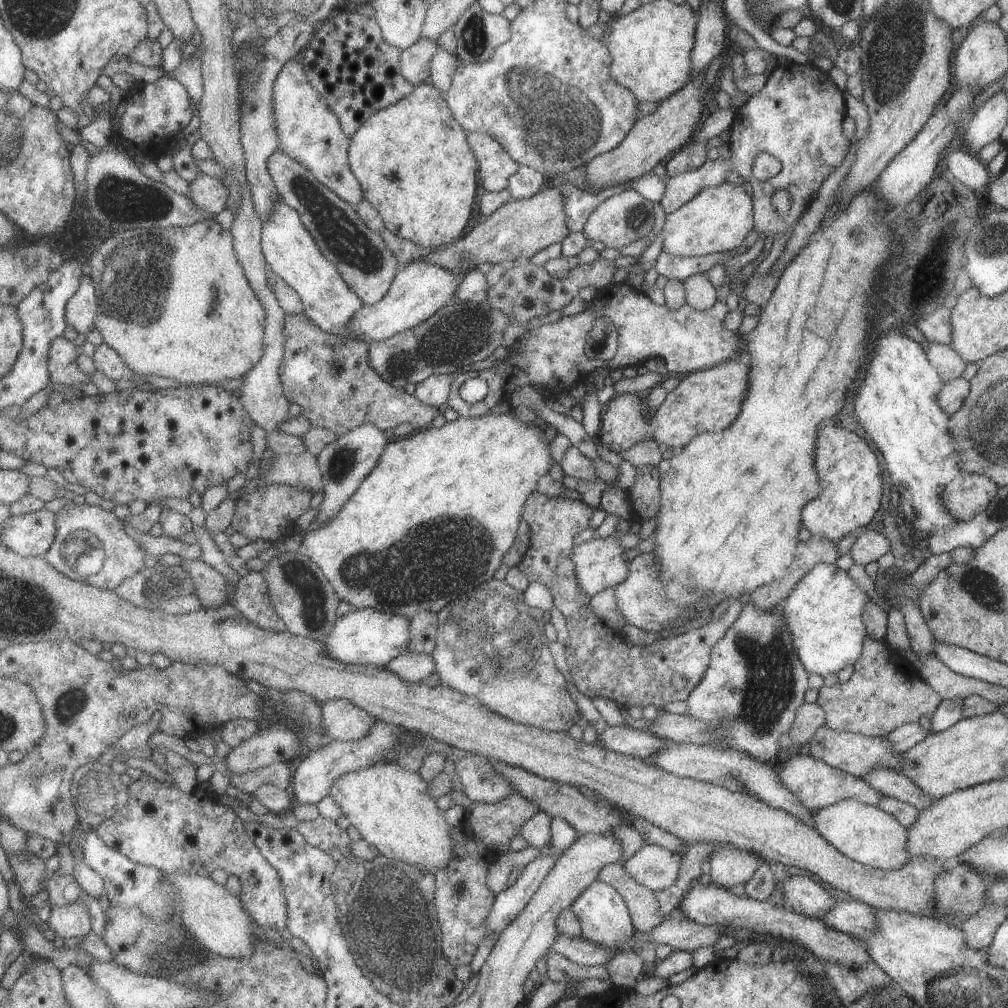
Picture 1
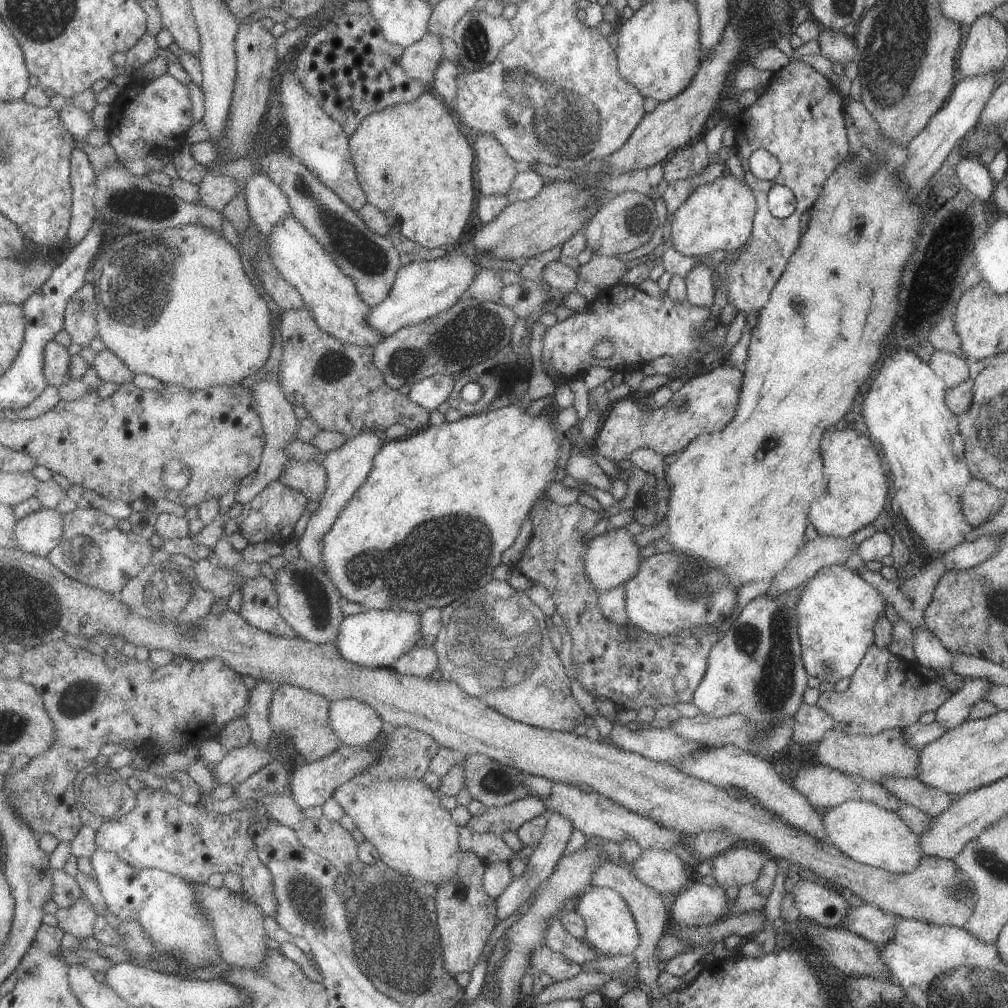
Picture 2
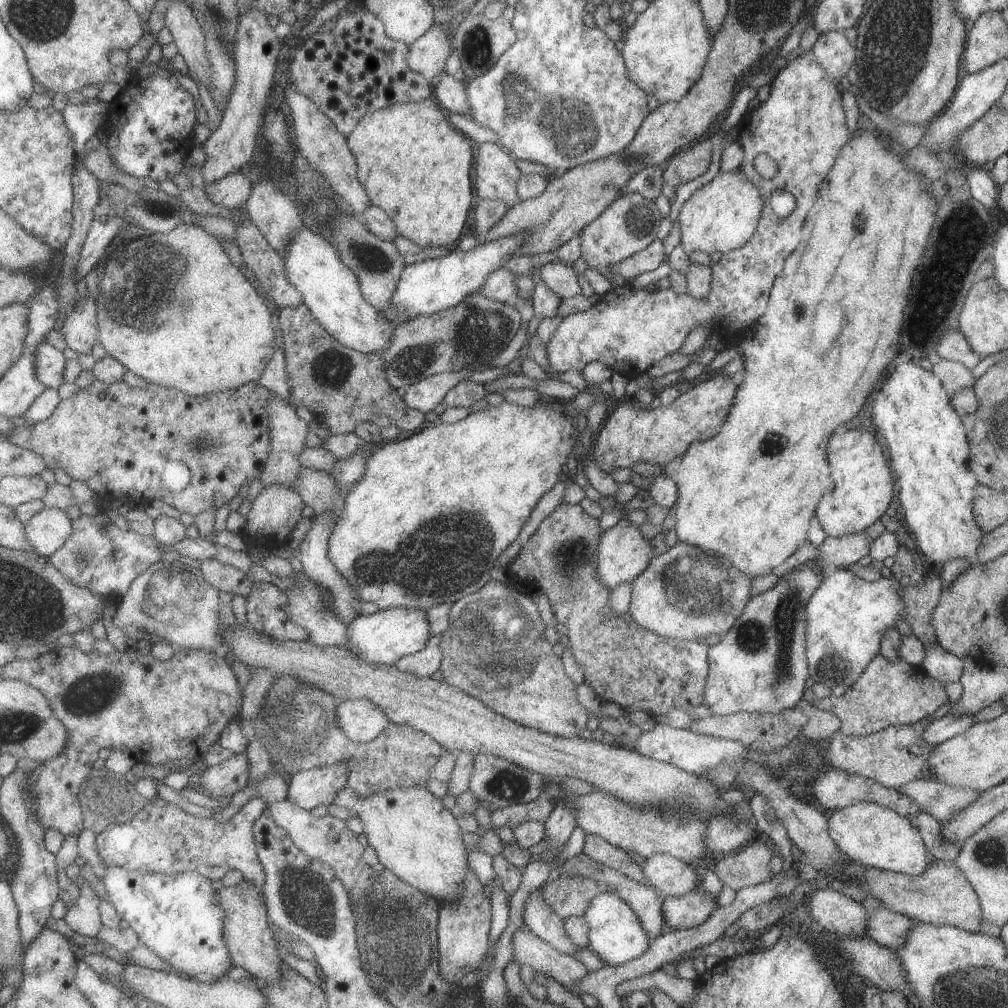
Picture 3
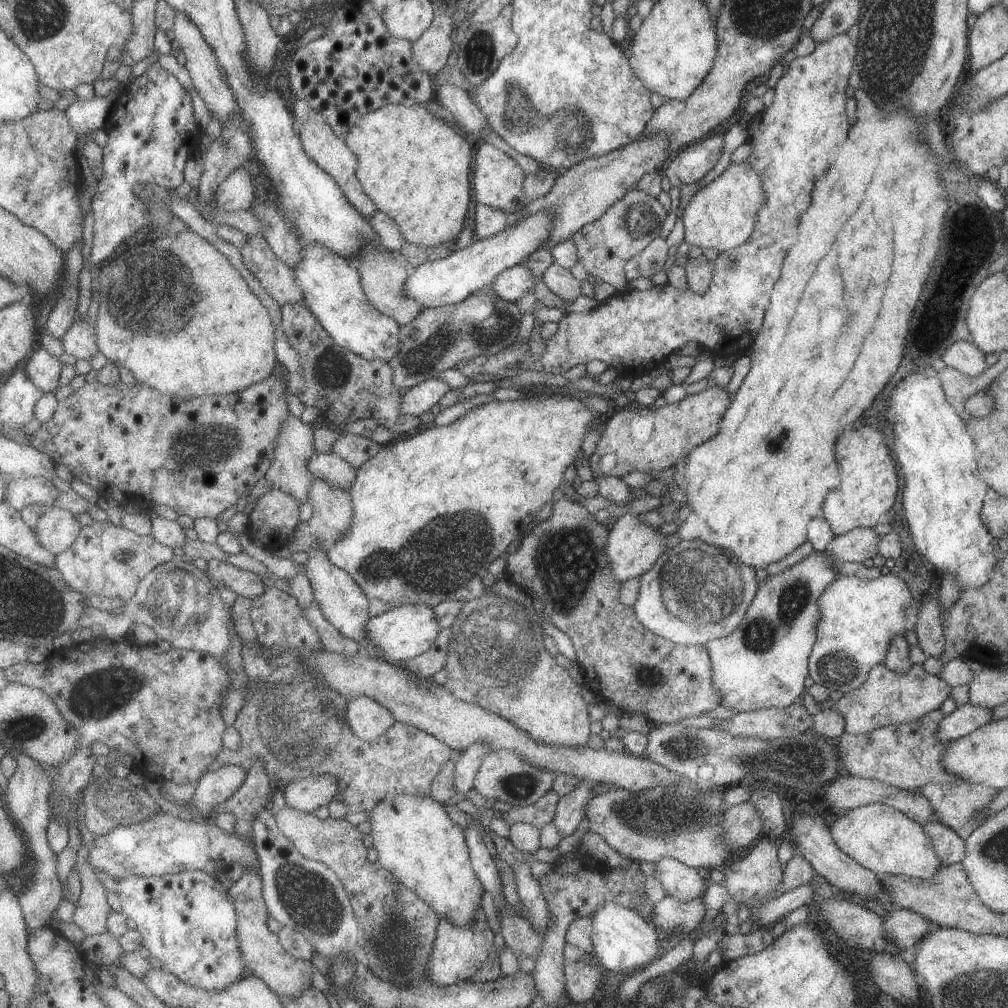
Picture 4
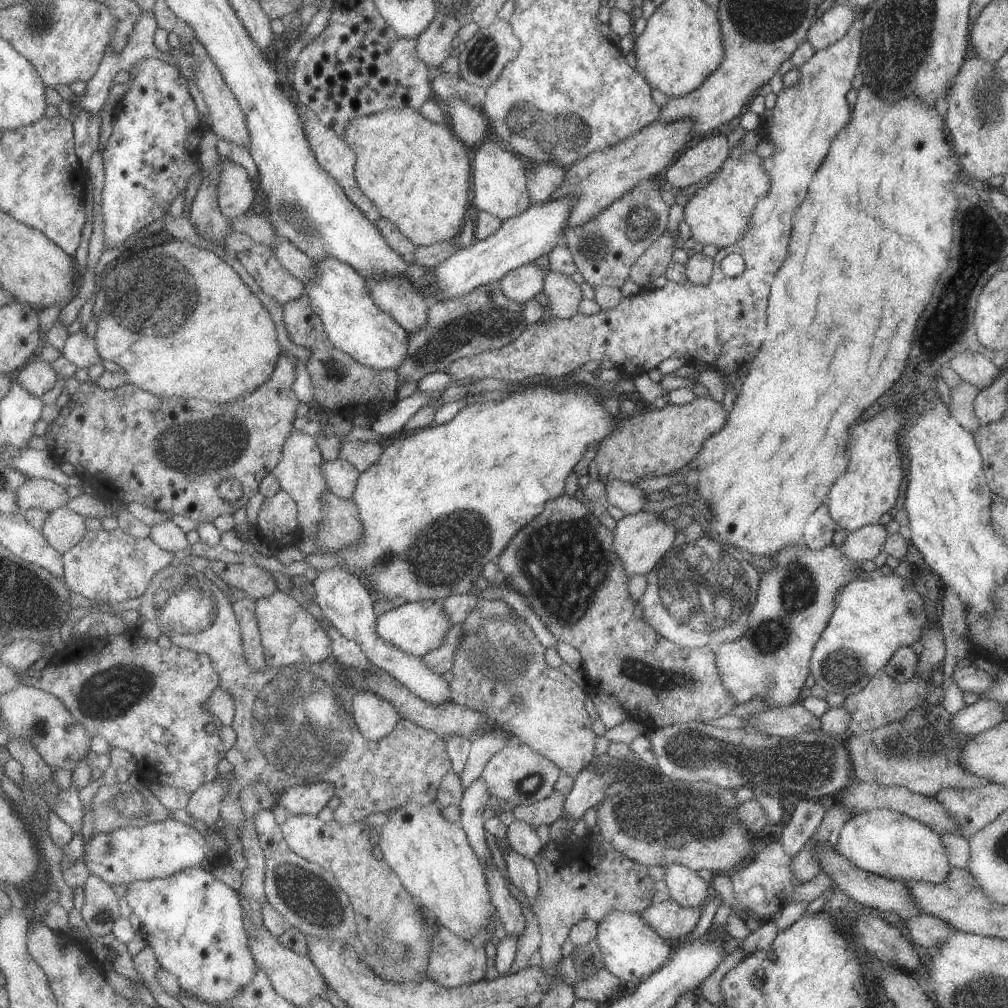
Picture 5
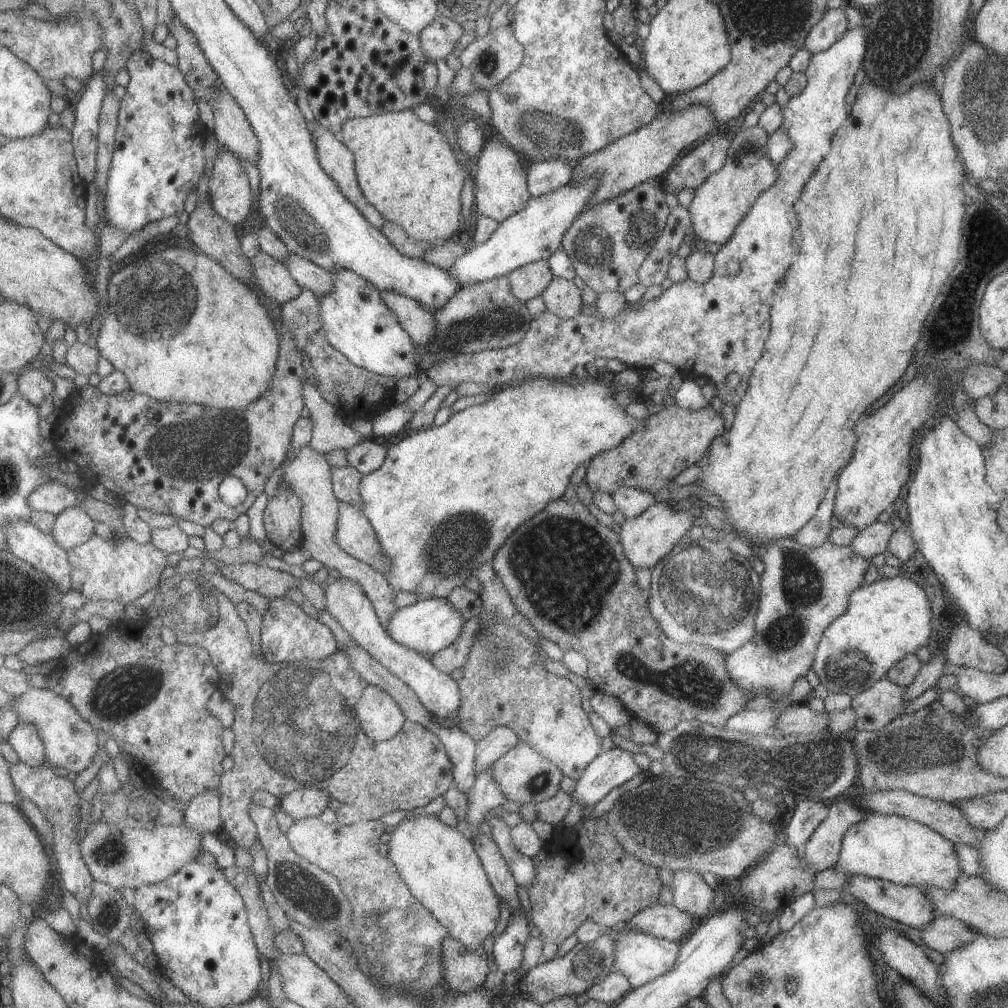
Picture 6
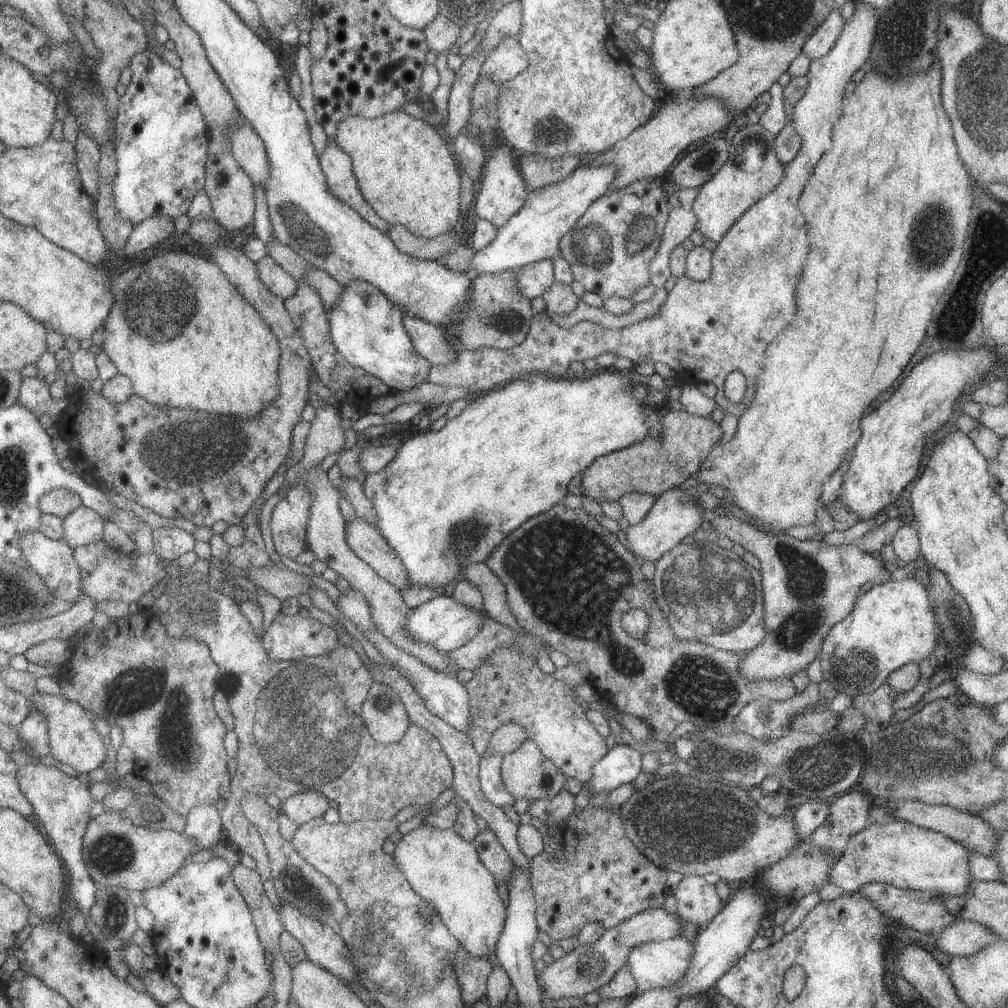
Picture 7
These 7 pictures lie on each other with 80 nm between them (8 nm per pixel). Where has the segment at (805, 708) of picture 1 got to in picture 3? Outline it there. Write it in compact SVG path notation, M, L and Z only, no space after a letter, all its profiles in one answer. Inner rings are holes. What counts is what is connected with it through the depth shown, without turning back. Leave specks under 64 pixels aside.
M803 698L797 706L807 716L807 723L801 730L803 738L829 740L835 732L841 730L841 720L836 714L820 710Z

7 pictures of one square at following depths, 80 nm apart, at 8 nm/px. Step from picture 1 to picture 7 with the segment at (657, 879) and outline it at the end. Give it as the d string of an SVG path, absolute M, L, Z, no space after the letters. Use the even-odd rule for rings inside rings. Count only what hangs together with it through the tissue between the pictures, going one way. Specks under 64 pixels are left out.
M685 875L678 883L675 897L677 898L677 916L680 920L693 922L700 930L706 928L725 907L722 898L716 892L716 885L708 883L704 877Z

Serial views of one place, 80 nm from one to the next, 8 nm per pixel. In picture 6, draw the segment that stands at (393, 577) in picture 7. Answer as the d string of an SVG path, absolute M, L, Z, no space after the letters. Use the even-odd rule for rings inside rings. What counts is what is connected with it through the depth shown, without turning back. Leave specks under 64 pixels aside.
M339 502L336 540L342 550L374 570L381 573L389 570L391 560L381 551L381 544L372 523L364 512L351 504Z

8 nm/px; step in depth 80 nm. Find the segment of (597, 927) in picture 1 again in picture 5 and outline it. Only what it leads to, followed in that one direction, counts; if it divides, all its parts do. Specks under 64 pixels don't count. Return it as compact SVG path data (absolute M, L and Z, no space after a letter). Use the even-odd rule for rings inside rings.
M609 912L599 923L596 940L599 942L605 968L621 978L630 988L667 965L673 955L674 944L664 940L648 926L638 913Z

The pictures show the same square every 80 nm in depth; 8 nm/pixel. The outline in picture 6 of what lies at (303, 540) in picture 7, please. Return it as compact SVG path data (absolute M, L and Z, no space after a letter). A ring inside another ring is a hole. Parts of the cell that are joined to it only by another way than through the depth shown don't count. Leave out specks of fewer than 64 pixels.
M290 487L267 502L263 514L267 539L284 553L302 543L302 507L303 502Z

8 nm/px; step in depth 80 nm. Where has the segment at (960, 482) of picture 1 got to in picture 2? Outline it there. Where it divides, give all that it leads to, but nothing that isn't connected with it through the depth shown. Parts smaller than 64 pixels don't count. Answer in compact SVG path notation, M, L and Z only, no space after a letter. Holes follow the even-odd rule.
M970 479L961 491L961 507L965 519L974 527L986 524L1005 502L1007 492L994 488L981 479Z

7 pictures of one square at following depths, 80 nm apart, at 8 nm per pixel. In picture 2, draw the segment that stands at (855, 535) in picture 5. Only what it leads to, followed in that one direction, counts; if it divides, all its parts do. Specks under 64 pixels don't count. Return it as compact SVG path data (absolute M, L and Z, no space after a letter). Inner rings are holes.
M820 535L814 540L809 540L805 546L802 545L801 553L794 555L788 561L788 564L776 574L766 594L775 597L783 592L792 590L792 588L802 588L821 568L844 565L844 562L846 562L852 554L857 553L858 547L859 546L852 541L852 536L844 538Z

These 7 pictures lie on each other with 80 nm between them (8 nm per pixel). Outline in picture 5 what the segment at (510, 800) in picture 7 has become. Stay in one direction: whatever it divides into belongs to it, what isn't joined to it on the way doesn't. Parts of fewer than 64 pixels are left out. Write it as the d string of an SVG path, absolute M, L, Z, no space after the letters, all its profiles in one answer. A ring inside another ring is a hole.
M478 777L464 789L463 801L459 804L461 808L461 821L459 825L466 831L469 843L474 852L479 856L483 867L487 867L490 851L486 843L485 824L482 823L482 814L486 809L486 802L491 798L487 784Z

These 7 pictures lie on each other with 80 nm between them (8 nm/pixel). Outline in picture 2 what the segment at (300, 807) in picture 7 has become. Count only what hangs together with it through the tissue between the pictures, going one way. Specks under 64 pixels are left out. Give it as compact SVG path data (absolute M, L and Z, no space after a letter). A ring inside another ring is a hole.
M377 738L366 747L342 745L331 755L314 761L313 763L300 763L298 768L292 770L289 793L302 810L312 806L323 806L333 797L334 791L350 779L354 779L359 773L366 770L373 762L376 762L380 747L377 746Z

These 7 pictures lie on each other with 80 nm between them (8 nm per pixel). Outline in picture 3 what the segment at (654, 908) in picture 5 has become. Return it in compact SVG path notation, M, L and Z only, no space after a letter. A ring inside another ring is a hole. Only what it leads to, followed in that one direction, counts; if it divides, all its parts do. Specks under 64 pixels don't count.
M698 887L683 897L663 898L665 928L677 931L701 925L718 908L717 900Z

